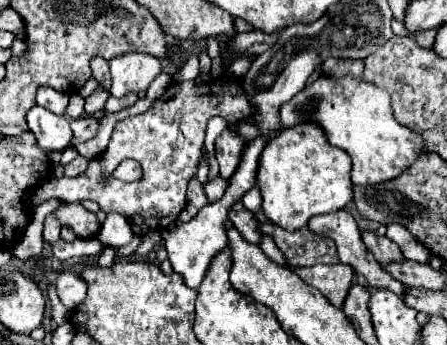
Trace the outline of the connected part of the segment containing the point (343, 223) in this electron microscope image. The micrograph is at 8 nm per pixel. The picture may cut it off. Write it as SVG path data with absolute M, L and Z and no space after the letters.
M337 210L335 214L315 216L315 218L311 220L309 228L311 228L313 232L319 232L319 234L323 234L323 236L327 236L327 238L331 238L331 240L335 240L335 242L337 242L339 260L341 260L343 264L349 264L349 266L355 270L355 274L365 276L371 288L389 288L389 290L391 290L391 292L395 292L397 296L403 296L405 286L403 286L403 284L399 284L399 282L397 282L397 280L395 280L389 272L383 272L383 268L381 268L381 264L375 260L375 256L371 256L371 252L367 252L365 244L361 242L359 228L357 228L357 224L355 224L353 216L351 216L347 210Z

